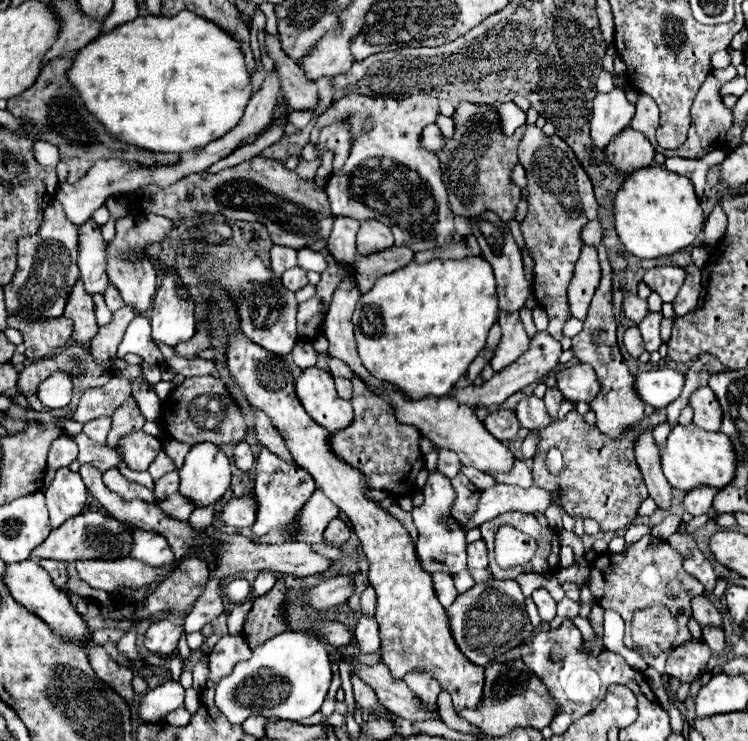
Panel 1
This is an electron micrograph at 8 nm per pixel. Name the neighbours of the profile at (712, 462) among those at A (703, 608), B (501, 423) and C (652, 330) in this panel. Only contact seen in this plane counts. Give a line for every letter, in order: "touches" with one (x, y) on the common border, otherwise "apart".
A: apart
B: apart
C: apart

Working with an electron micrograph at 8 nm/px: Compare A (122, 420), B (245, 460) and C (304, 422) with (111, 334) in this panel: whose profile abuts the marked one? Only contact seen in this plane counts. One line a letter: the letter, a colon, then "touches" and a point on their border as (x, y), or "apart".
A: apart
B: apart
C: apart

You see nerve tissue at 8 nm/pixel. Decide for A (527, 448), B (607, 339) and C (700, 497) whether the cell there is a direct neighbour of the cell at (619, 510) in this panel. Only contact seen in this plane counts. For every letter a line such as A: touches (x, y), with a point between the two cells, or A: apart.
A: touches (536, 444)
B: touches (614, 437)
C: apart

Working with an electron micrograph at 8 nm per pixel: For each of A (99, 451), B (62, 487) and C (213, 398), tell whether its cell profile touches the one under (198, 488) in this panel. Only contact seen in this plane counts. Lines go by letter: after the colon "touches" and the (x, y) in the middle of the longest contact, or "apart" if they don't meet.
A: apart
B: apart
C: touches (206, 442)

